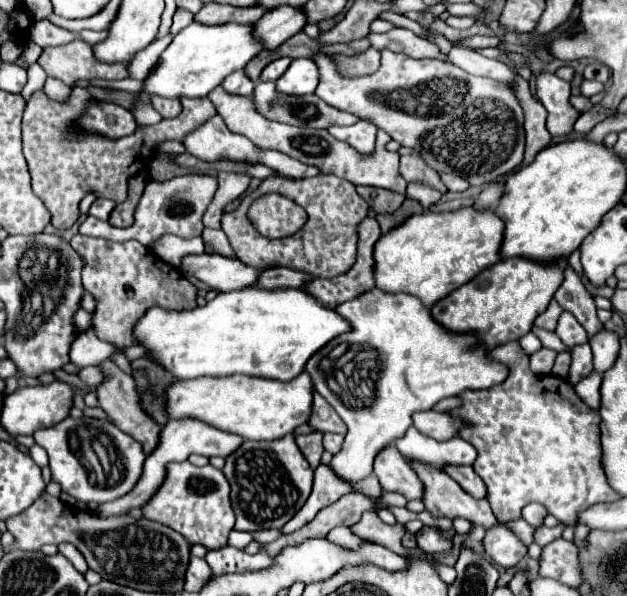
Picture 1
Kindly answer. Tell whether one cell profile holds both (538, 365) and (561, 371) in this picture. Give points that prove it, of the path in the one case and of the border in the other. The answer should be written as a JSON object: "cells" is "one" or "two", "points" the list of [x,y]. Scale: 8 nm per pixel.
{"cells":"two","points":[[551,374],[551,371],[555,364],[556,357],[559,353]]}

